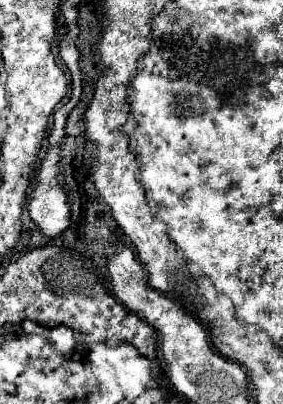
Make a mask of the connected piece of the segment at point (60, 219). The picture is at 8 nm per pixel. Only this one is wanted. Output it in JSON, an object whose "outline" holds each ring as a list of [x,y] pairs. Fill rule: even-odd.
{"outline":[[[72,93],[70,101],[60,107],[56,113],[54,113],[54,129],[50,133],[50,149],[46,153],[46,159],[42,161],[42,169],[40,169],[40,175],[38,175],[38,185],[32,193],[32,199],[30,199],[30,205],[28,205],[28,211],[30,211],[30,217],[32,221],[42,229],[44,235],[48,237],[58,237],[60,233],[64,233],[68,227],[70,227],[70,205],[68,205],[68,199],[66,199],[66,191],[64,191],[64,177],[62,177],[62,167],[60,167],[60,159],[62,159],[62,145],[64,145],[64,127],[66,127],[66,115],[70,115],[70,111],[76,107],[80,95]]]}

